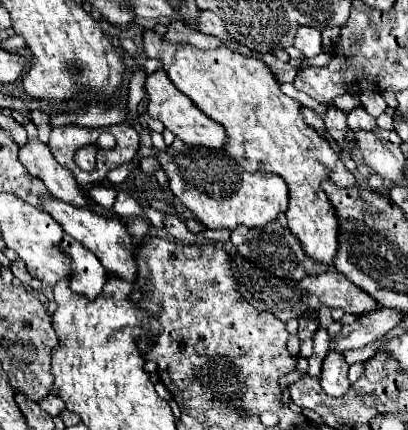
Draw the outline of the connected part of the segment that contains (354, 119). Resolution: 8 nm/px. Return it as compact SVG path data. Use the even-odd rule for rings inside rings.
M363 105L351 109L351 113L347 115L347 123L353 131L359 131L359 129L367 129L367 131L375 131L377 129L377 123L375 123L375 117L371 117Z

